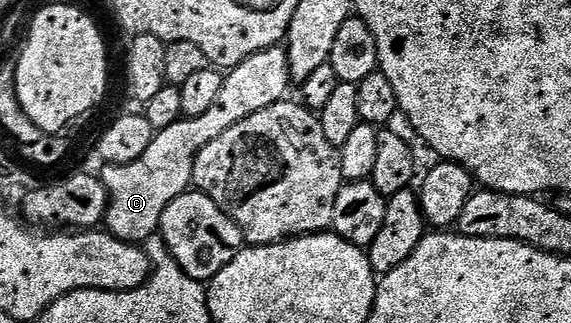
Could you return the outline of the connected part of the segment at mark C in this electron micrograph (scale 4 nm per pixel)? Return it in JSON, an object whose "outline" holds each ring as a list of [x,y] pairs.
{"outline":[[[282,46],[271,47],[251,55],[244,63],[226,72],[219,101],[196,119],[186,117],[158,132],[145,153],[133,163],[104,166],[101,171],[107,187],[109,202],[105,227],[124,243],[142,244],[151,234],[160,230],[165,209],[179,195],[184,195],[193,183],[195,157],[201,149],[221,137],[235,123],[250,115],[269,109],[274,103],[284,102],[287,86],[292,86],[291,70],[287,67],[287,53]]]}

